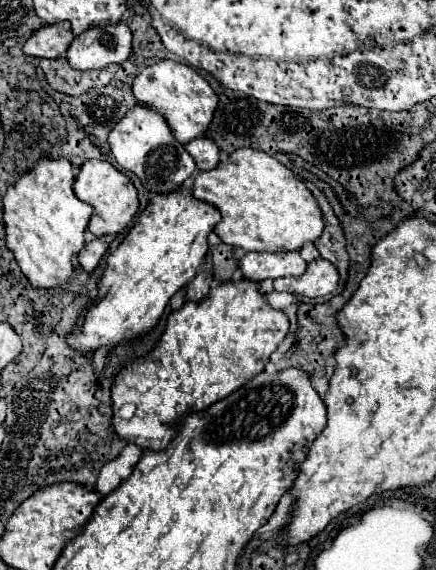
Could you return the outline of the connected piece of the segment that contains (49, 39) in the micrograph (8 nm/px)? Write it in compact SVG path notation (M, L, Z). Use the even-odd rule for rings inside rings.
M61 21L55 25L43 25L41 29L33 31L31 37L25 41L23 53L31 57L55 59L65 55L71 41L73 41L73 33L67 21Z

